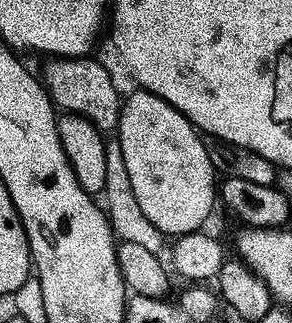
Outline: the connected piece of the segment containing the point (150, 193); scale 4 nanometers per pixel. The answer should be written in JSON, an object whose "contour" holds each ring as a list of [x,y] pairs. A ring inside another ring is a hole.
{"contour":[[[138,90],[135,93],[129,100],[127,97],[121,109],[118,140],[122,144],[123,159],[138,208],[146,212],[146,220],[150,220],[150,224],[154,224],[154,228],[161,230],[165,236],[203,231],[212,209],[216,204],[218,206],[218,175],[210,161],[207,143],[192,122],[172,105],[148,91]]]}

